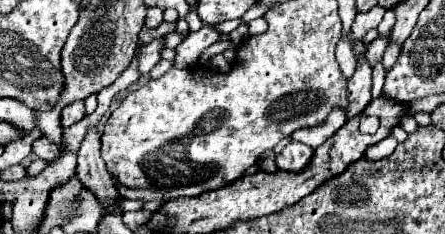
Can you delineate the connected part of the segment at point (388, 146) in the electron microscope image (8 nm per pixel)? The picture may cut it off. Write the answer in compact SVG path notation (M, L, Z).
M390 135L377 144L370 146L366 150L364 158L368 160L381 160L381 158L387 158L389 154L393 154L395 146L397 146L397 140Z

